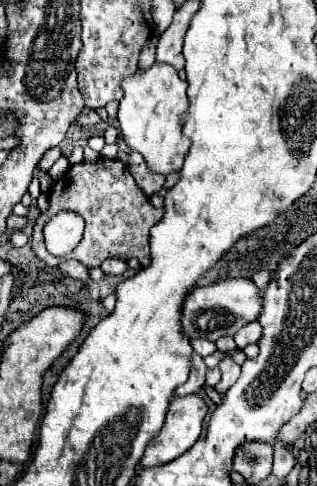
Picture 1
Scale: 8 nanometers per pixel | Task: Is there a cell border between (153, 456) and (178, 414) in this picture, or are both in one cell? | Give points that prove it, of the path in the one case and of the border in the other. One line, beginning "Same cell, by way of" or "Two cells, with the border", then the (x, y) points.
Same cell, by way of (162, 450)

